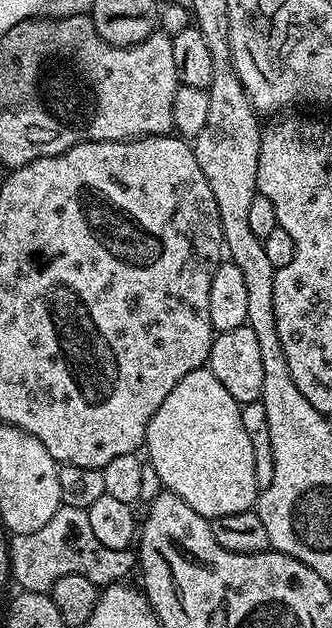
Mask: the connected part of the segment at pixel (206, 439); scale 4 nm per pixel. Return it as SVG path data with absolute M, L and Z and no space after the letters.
M208 367L191 371L191 375L183 375L183 379L175 383L171 395L163 399L163 407L151 415L143 449L149 452L147 464L155 467L155 475L159 475L162 486L179 495L179 499L201 517L212 519L219 515L235 515L256 506L259 490L255 479L255 451L251 435L247 435L243 427L241 406Z

